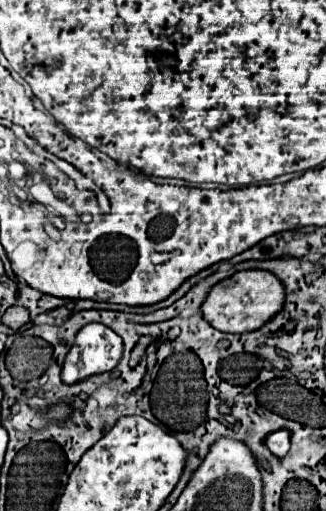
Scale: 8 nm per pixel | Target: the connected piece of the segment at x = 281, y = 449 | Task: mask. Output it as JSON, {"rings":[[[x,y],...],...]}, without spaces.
{"rings":[[[275,431],[273,433],[273,455],[277,459],[283,459],[289,451],[289,433],[287,431]]]}

